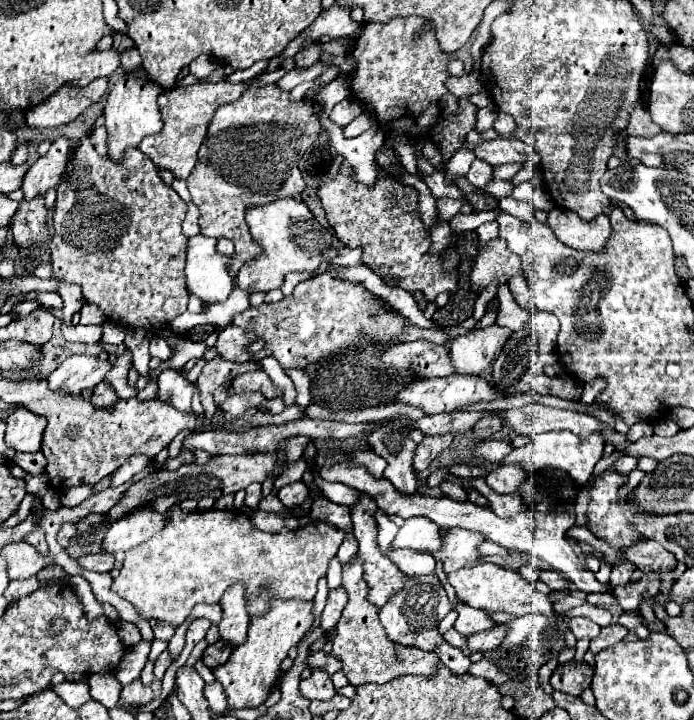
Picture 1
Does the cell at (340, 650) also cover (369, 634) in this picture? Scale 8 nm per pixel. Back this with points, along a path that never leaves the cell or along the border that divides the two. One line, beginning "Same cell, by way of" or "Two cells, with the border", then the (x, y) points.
Same cell, by way of (342, 651), (344, 643)

